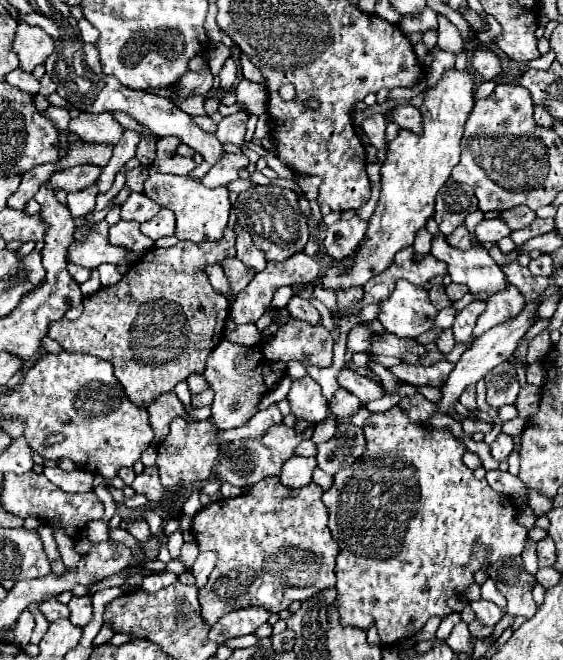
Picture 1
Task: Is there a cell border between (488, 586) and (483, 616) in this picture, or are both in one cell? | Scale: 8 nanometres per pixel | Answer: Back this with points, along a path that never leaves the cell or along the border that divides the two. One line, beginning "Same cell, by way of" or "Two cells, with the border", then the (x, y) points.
Two cells, with the border (482, 599), (493, 602), (494, 604), (496, 604), (497, 607), (500, 607), (504, 611)

